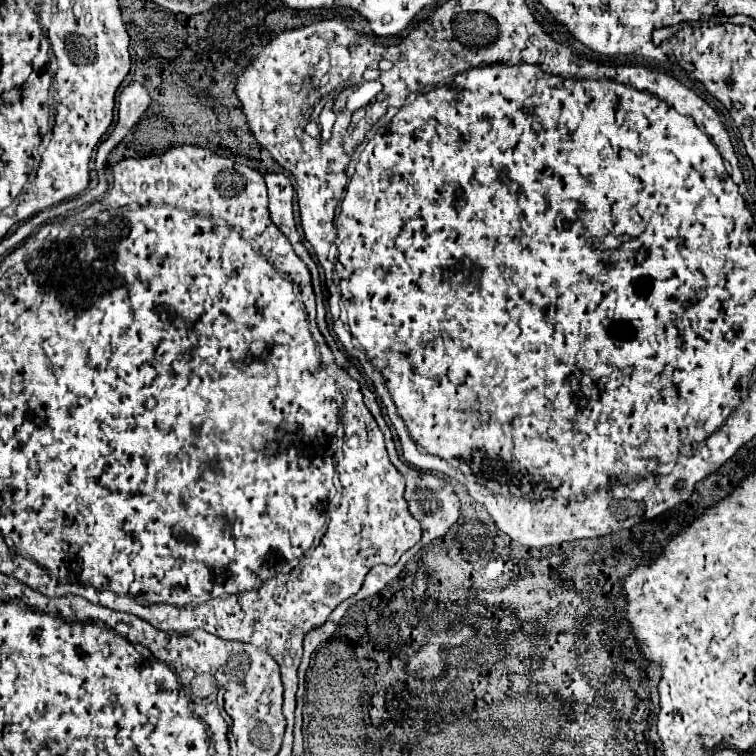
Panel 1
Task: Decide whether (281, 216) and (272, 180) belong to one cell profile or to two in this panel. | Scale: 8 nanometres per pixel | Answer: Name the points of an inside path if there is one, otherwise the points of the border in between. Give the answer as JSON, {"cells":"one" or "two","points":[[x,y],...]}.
{"cells":"one","points":[[273,201]]}

